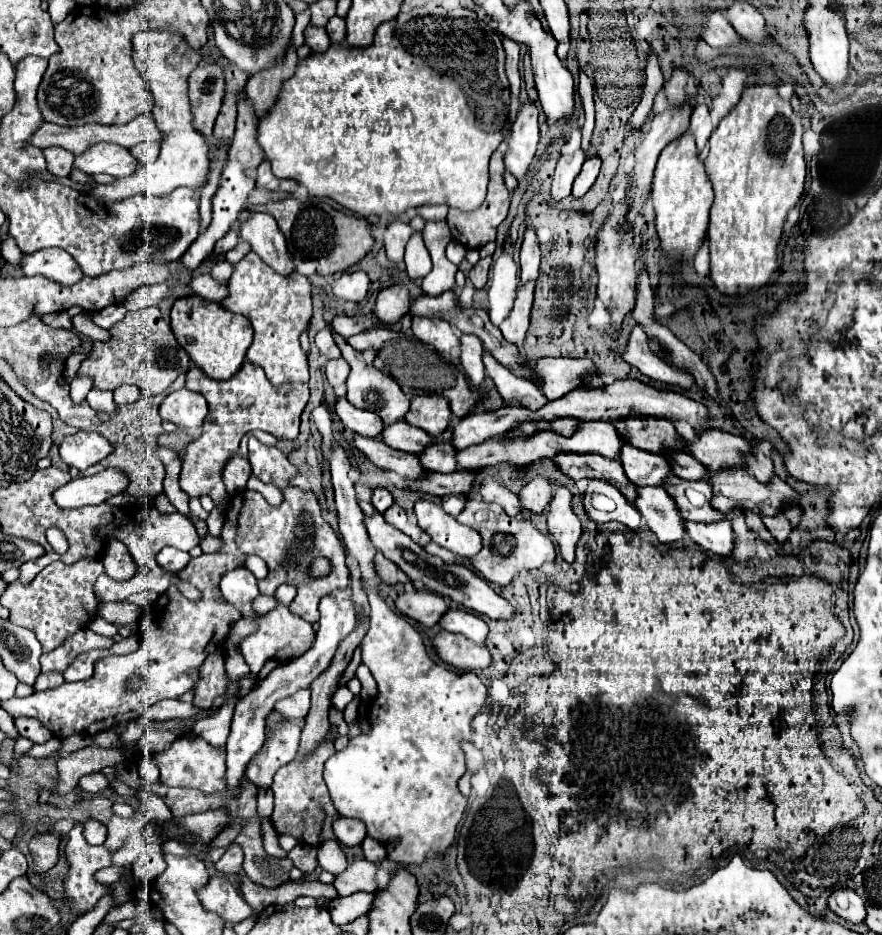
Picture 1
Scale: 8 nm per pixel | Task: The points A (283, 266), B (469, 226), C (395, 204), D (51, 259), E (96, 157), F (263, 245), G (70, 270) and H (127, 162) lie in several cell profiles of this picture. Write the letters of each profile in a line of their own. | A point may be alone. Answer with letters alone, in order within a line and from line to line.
A F
B
C
D G
E H

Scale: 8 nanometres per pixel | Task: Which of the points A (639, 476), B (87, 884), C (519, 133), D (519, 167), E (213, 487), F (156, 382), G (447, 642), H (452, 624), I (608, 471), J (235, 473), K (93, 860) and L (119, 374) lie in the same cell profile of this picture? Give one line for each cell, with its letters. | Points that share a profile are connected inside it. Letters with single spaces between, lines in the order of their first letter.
A
B K
C D
E
F L
G
H
I
J

